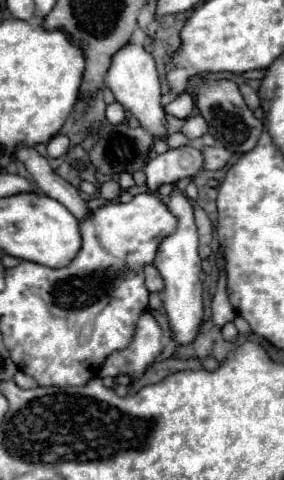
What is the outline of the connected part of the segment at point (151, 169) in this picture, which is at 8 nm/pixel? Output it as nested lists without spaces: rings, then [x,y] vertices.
[[[184,145],[178,149],[168,149],[162,155],[156,155],[148,161],[144,167],[144,173],[148,177],[146,185],[150,191],[158,191],[164,183],[178,183],[180,179],[194,177],[198,171],[202,171],[202,153],[198,147]]]

